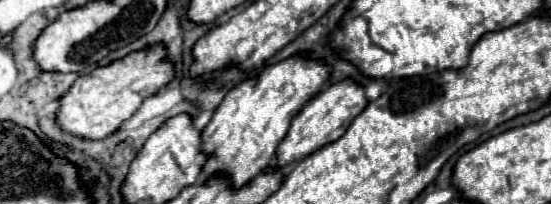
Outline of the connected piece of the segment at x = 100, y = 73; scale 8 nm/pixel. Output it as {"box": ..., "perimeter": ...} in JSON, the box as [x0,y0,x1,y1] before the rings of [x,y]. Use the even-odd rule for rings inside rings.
{"box":[58,43,174,139],"perimeter":[[[162,43],[128,53],[122,59],[114,59],[110,65],[98,65],[94,71],[78,77],[76,83],[64,93],[58,109],[58,123],[64,131],[84,139],[104,139],[118,131],[122,123],[138,111],[144,99],[156,95],[174,79],[174,75],[174,61],[168,57]]]}

